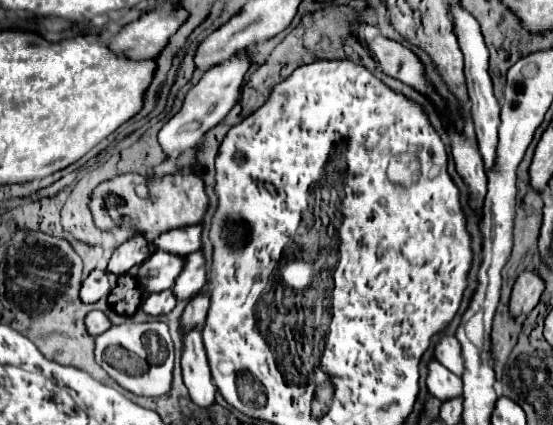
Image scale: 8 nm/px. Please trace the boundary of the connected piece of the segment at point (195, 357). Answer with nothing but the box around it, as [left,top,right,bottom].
[182,328,216,408]

